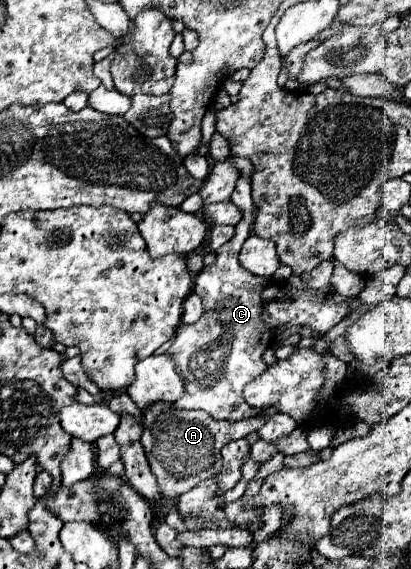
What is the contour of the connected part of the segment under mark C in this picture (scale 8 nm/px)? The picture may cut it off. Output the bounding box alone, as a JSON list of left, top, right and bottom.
[167,177,349,421]

